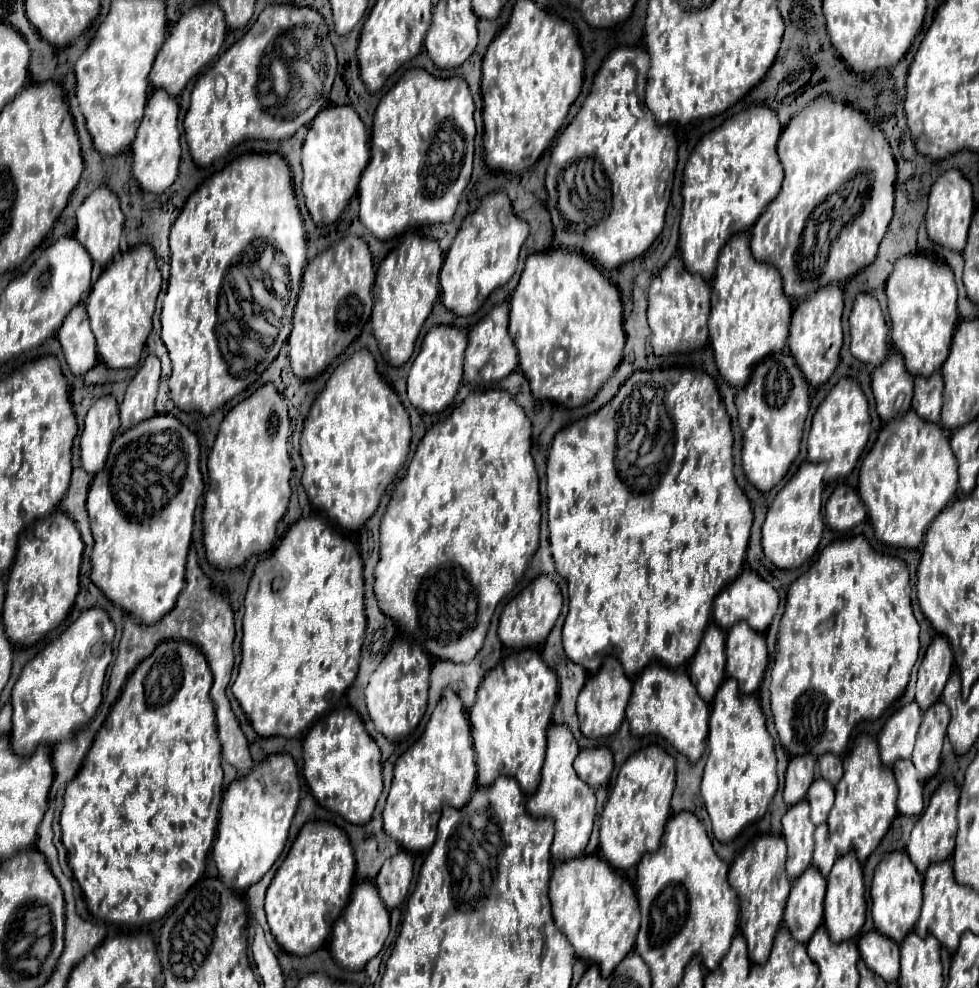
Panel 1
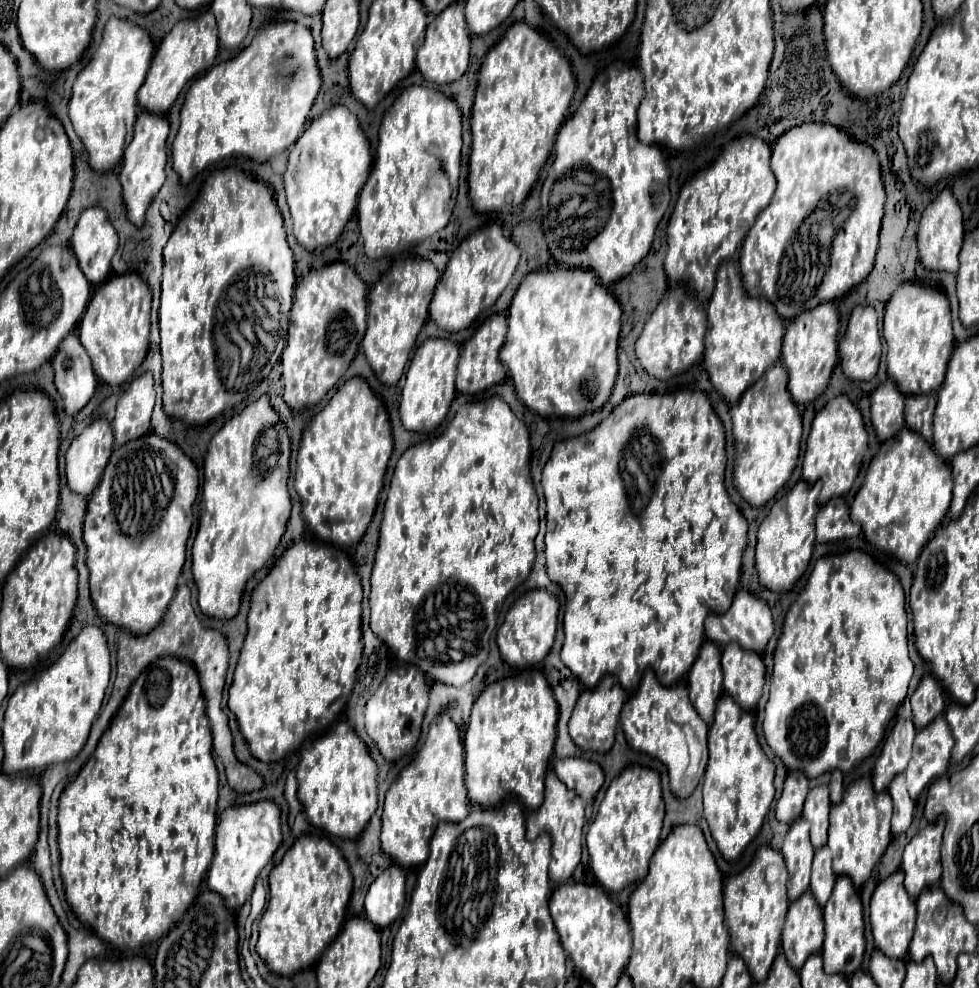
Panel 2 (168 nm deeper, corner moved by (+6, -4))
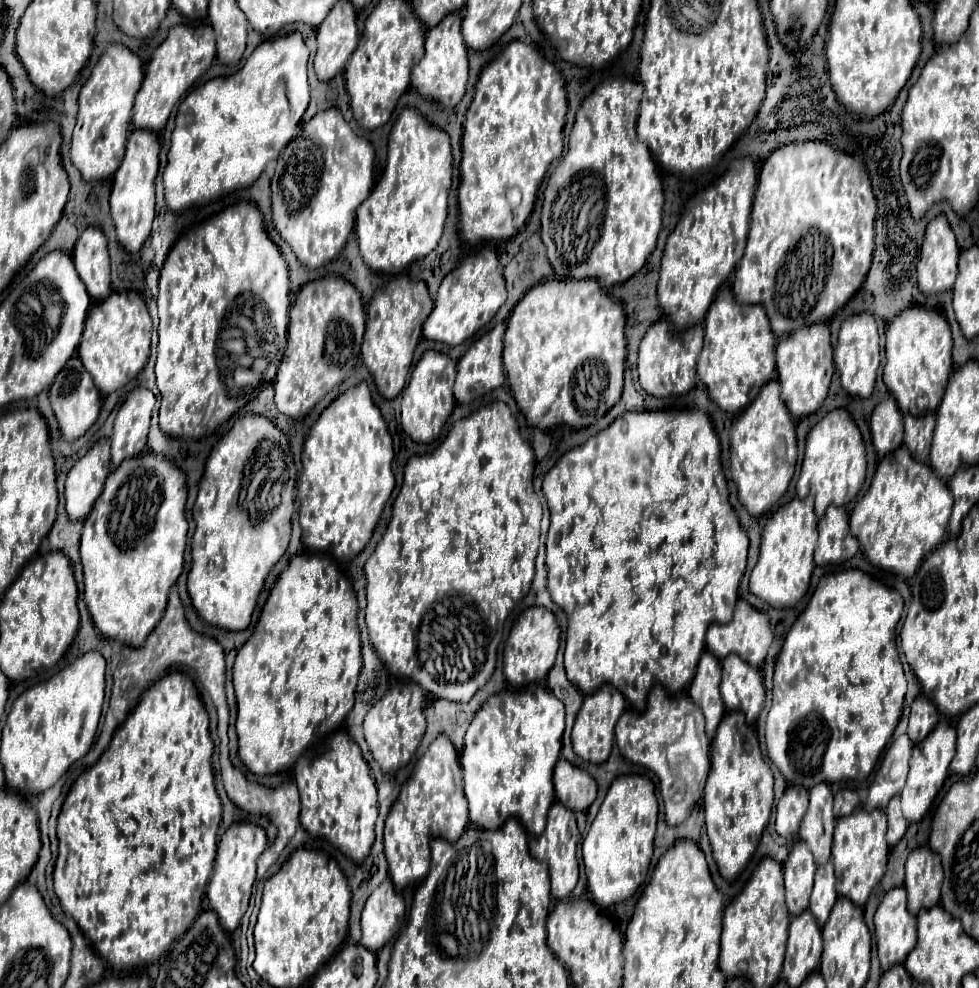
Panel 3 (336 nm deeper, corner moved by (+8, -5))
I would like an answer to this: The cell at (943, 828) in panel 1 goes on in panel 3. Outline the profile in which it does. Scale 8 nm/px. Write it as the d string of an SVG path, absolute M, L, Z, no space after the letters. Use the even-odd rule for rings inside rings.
M919 846L909 854L905 864L905 890L911 914L939 902L941 878L943 870L939 854L931 852L927 846Z

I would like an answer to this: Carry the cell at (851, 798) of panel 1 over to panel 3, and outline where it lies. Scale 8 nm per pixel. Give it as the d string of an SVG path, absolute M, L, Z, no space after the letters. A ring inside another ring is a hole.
M861 806L849 816L843 816L835 824L831 860L835 866L835 888L841 896L851 898L857 906L863 906L873 890L873 886L881 880L887 864L889 846L885 842L887 832L887 814L883 810L867 812Z

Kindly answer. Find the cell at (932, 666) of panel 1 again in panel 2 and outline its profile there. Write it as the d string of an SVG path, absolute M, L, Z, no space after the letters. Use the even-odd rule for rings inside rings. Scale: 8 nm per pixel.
M931 675L921 679L919 687L911 697L911 707L913 707L913 723L917 725L917 729L925 729L929 721L933 721L945 711L945 697L941 685Z

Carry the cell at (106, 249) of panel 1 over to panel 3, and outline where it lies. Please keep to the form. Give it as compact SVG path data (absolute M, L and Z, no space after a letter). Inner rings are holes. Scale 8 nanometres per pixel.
M87 226L73 248L73 264L93 300L103 300L111 292L107 238L97 226Z

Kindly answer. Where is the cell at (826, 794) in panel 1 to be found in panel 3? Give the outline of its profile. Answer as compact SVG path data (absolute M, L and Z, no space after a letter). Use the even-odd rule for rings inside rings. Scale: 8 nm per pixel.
M817 784L809 790L809 808L803 816L799 838L803 838L813 852L813 858L817 864L823 864L829 860L831 852L831 840L833 840L833 794L827 784Z

